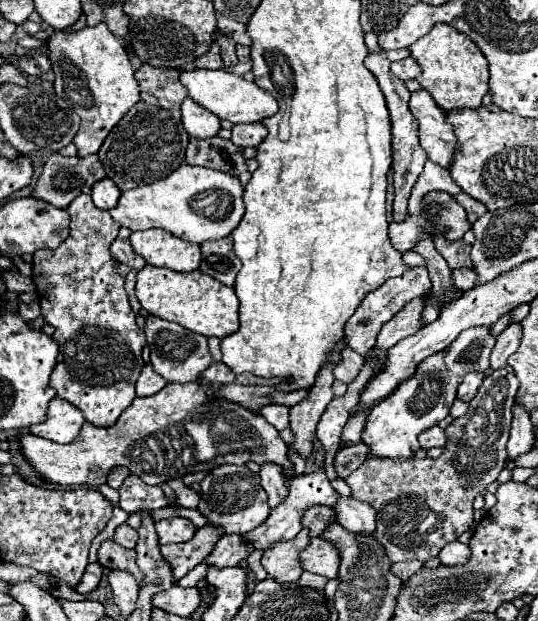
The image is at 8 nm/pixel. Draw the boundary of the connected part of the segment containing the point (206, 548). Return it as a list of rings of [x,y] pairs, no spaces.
[[[207,523],[205,527],[197,529],[197,535],[185,543],[177,545],[163,545],[161,553],[173,567],[173,577],[179,581],[183,575],[187,575],[195,565],[199,565],[209,551],[213,551],[215,543],[225,535],[223,527],[217,527],[213,523]]]

